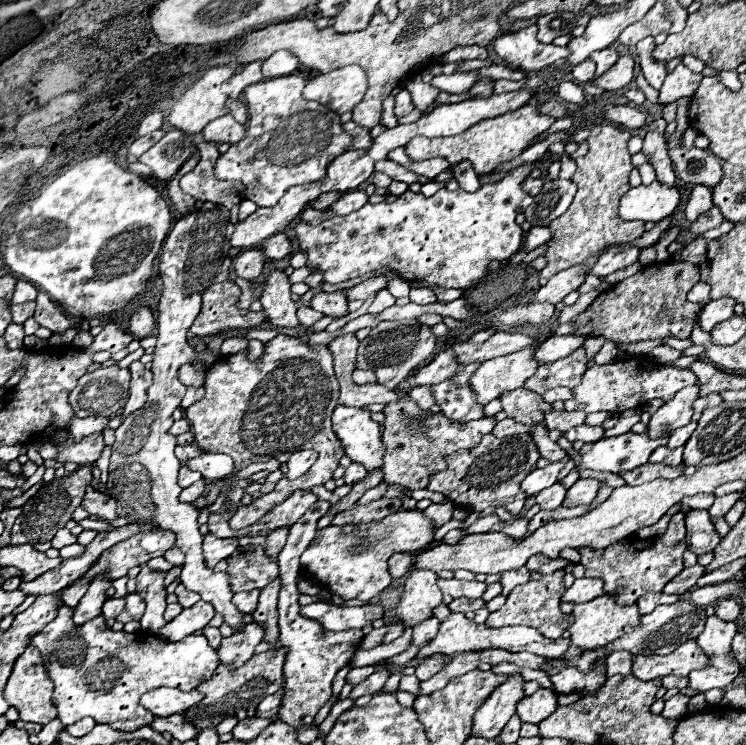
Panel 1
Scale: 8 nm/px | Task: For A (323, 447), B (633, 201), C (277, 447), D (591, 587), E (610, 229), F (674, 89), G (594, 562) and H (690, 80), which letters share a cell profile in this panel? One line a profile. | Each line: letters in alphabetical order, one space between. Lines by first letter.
A C
B
D
E
F H
G

